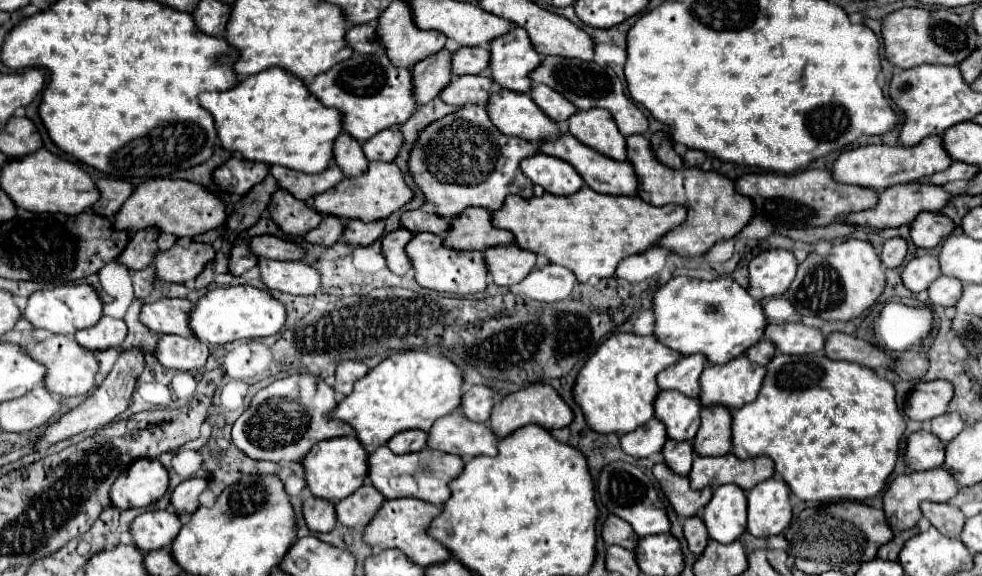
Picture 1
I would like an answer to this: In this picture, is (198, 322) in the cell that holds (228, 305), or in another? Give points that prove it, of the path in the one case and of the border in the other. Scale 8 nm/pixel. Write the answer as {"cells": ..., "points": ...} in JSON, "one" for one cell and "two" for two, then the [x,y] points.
{"cells":"one","points":[[200,322]]}

